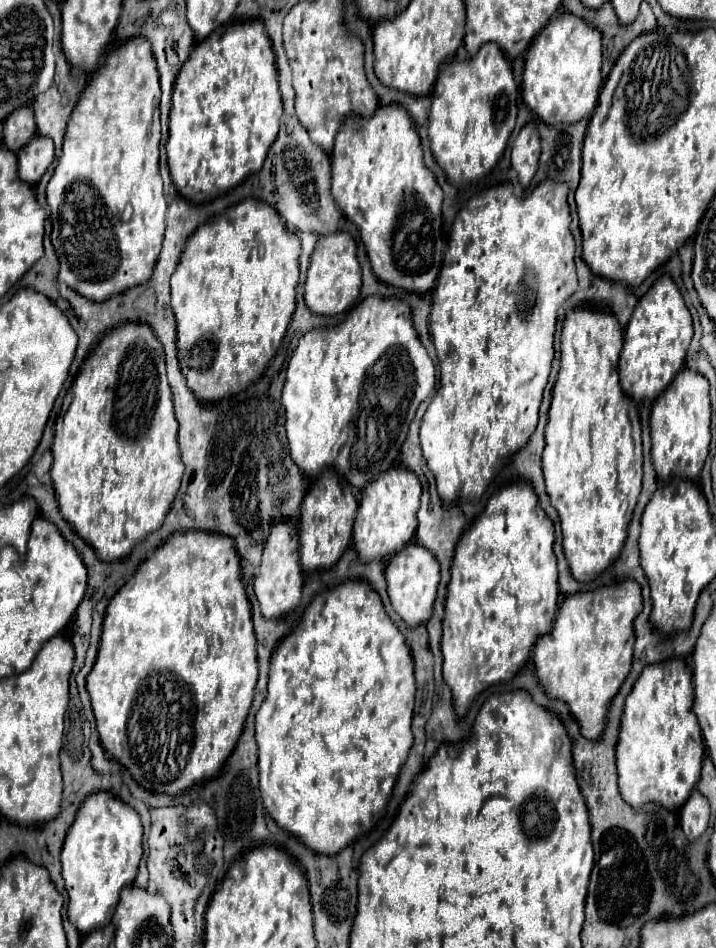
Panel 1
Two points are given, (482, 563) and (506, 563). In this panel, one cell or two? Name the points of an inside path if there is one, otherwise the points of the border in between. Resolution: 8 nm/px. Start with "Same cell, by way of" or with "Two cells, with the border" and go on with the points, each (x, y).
Same cell, by way of (486, 574)

